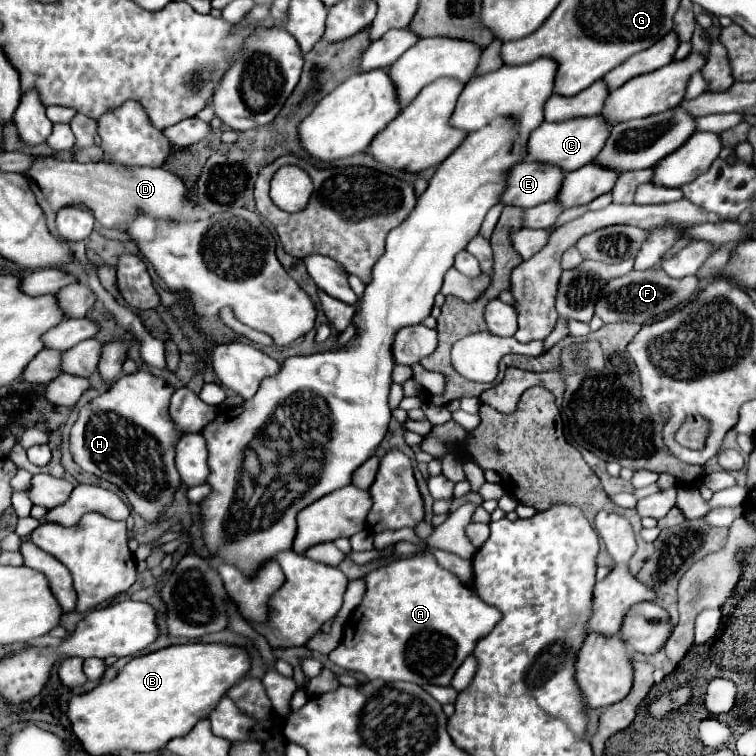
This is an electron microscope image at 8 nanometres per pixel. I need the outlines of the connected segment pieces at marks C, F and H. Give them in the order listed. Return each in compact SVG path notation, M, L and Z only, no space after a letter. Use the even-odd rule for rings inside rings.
M584 117L584 121L562 121L560 125L552 125L548 121L544 121L538 129L534 129L534 133L528 139L528 147L526 147L526 157L532 161L540 161L540 163L550 163L550 165L558 165L564 173L568 171L576 171L584 165L588 165L596 153L600 153L600 149L604 147L604 141L608 139L610 133L610 125L606 125L602 119L598 117Z
M648 269L644 273L630 271L624 277L612 279L604 293L600 293L600 301L596 303L596 315L604 323L616 323L616 321L630 321L630 323L652 323L654 319L662 317L664 313L676 309L684 301L690 301L700 291L700 283L696 277L684 277L684 279L672 279L662 269Z
M138 369L136 373L122 375L104 395L86 403L80 409L80 415L70 431L70 449L74 461L84 471L120 487L126 493L132 509L146 521L156 521L162 515L164 507L170 505L174 491L180 487L180 477L174 467L174 445L180 439L180 433L176 433L176 427L172 425L172 419L168 415L172 393L174 387L164 379Z

